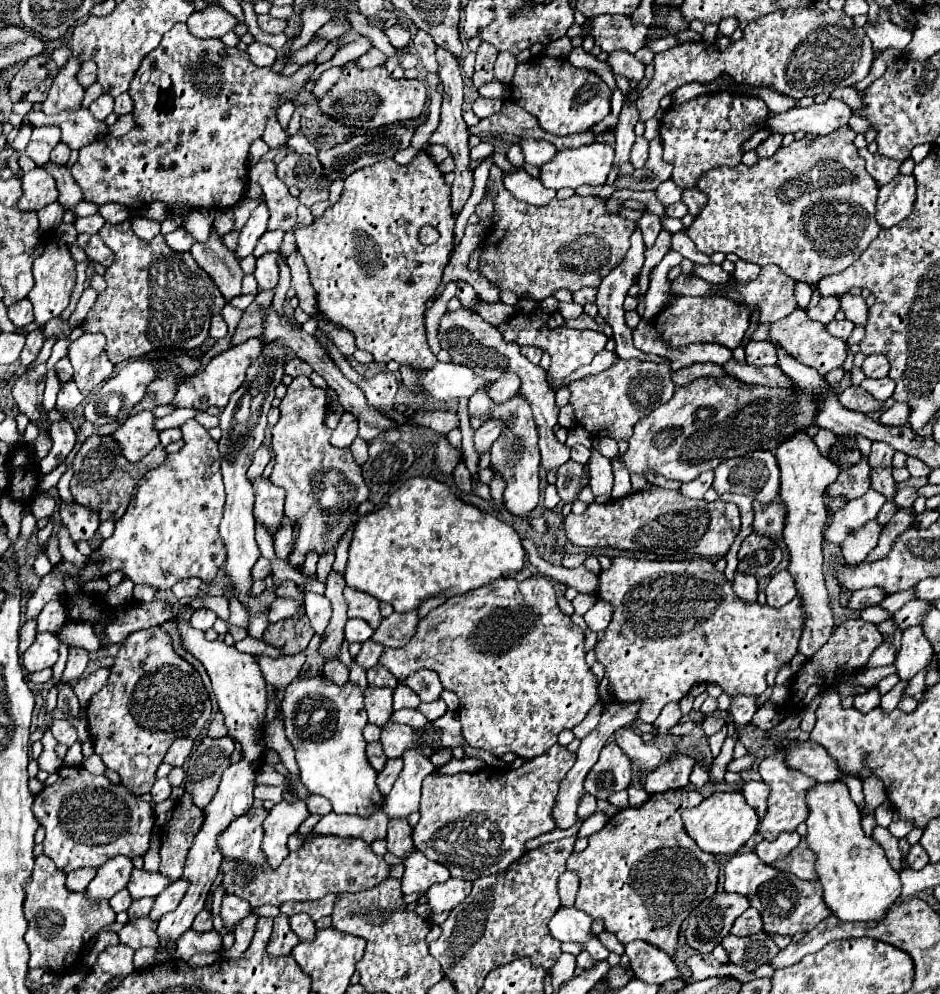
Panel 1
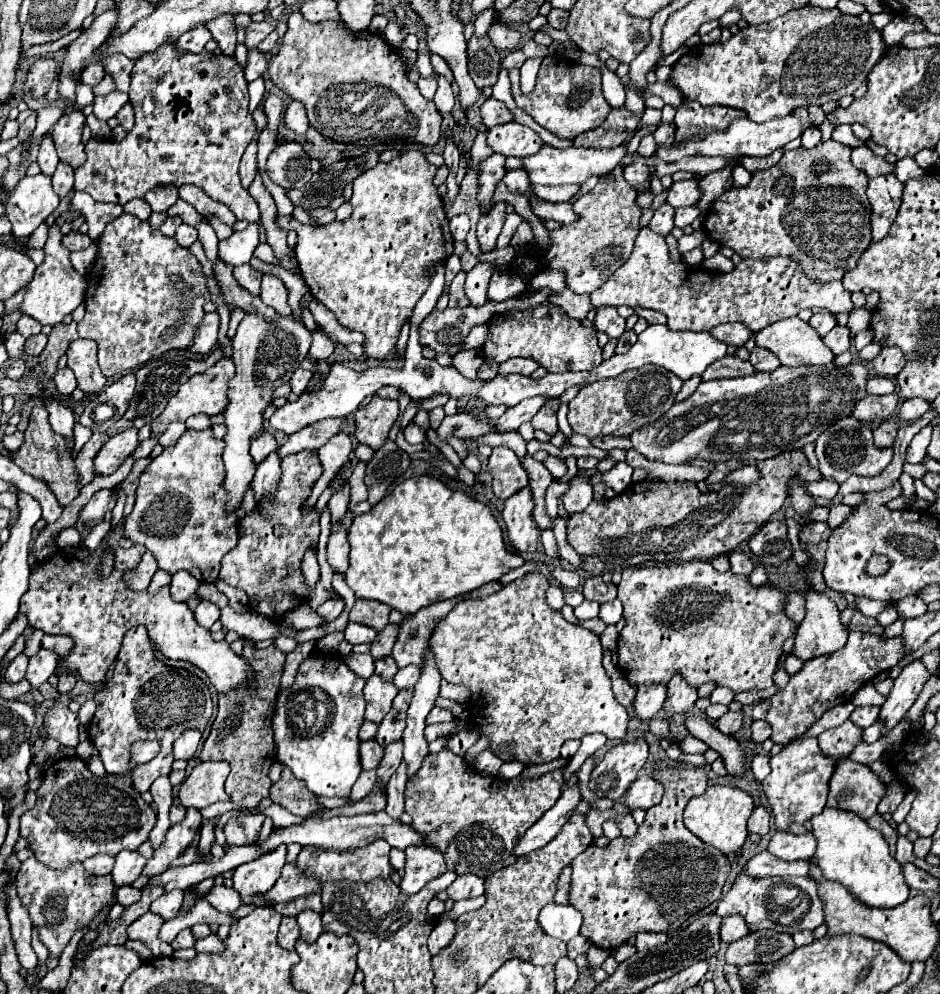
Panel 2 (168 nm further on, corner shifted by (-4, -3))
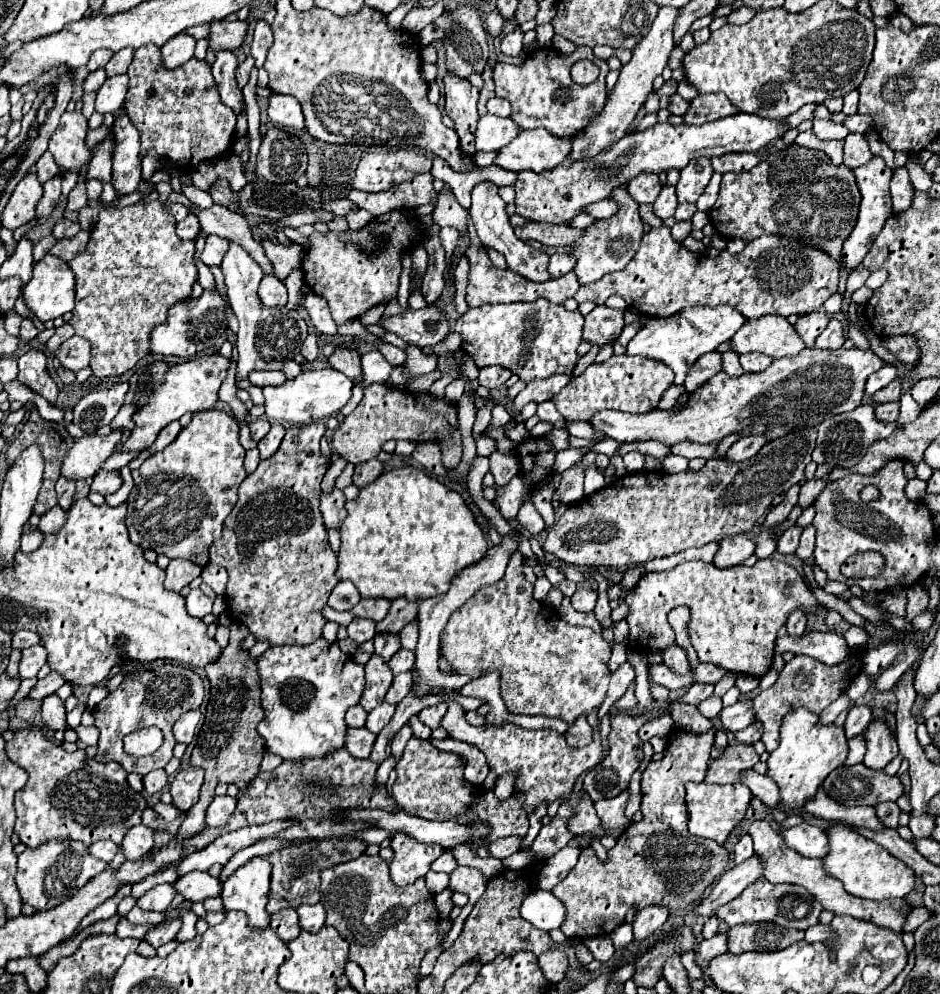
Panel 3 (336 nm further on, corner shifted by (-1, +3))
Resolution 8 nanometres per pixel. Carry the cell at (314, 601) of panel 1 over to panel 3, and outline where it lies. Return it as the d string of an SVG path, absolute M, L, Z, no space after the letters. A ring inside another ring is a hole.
M343 580L333 588L333 592L329 596L329 606L333 610L351 610L359 600L361 600L361 596L359 596L357 588L353 588L353 584Z

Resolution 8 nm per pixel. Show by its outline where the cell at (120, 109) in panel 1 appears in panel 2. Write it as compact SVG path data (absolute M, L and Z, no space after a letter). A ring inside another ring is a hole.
M130 102L124 104L124 106L120 108L120 112L116 114L116 118L118 118L118 122L120 122L122 128L132 130L132 126L134 126L134 108L132 108L132 104L130 104Z

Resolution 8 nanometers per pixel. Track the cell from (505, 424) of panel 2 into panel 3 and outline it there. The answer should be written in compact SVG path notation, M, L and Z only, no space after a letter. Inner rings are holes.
M565 372L565 374L557 374L557 376L549 376L547 380L537 380L537 382L529 382L527 388L515 398L515 406L523 408L527 402L543 402L543 400L551 400L553 394L557 394L561 388L565 388L571 382L573 374Z

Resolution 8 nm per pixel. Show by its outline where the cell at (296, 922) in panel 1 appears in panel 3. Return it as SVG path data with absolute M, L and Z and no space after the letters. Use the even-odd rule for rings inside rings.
M301 904L297 908L297 914L299 914L299 920L303 920L299 926L307 932L319 932L325 924L325 908L321 904Z

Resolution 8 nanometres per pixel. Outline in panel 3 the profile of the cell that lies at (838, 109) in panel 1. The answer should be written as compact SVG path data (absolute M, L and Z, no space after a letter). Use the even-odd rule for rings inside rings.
M735 114L701 126L673 126L655 124L643 132L627 132L621 140L593 156L593 160L563 160L549 172L521 170L515 180L515 206L517 214L533 222L569 224L589 204L611 196L617 184L629 184L641 172L661 174L669 170L683 170L691 160L699 156L723 156L727 152L757 152L771 140L785 134L785 124L779 120L759 118L755 114Z

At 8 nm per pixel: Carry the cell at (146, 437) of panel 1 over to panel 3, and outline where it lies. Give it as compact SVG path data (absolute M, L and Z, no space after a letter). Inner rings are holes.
M115 430L109 436L83 436L75 438L73 446L63 458L61 476L67 480L87 480L95 476L99 466L111 456L121 440L121 432Z

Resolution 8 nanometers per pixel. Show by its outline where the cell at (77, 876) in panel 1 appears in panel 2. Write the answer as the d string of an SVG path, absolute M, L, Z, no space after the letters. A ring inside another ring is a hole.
M92 856L88 860L84 860L84 870L88 870L90 874L96 874L96 876L104 876L104 874L110 874L114 866L114 858L112 856Z

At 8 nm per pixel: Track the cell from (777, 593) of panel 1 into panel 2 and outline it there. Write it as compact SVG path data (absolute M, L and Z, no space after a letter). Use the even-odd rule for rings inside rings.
M796 592L786 594L786 604L784 604L784 612L788 618L792 618L796 624L800 624L800 620L804 618L804 598Z

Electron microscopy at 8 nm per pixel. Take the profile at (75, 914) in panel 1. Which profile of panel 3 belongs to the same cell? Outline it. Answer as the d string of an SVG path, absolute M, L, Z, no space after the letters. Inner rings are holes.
M49 840L41 848L27 848L17 860L17 888L23 902L35 910L49 910L71 898L95 874L105 870L105 862L89 856L89 848L75 840Z

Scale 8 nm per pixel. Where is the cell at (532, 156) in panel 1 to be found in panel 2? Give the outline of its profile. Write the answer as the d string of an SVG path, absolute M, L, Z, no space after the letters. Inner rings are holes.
M508 122L504 126L496 126L494 130L488 132L488 144L492 146L494 152L500 152L504 156L518 156L526 158L528 154L536 154L544 142L540 136L518 122Z

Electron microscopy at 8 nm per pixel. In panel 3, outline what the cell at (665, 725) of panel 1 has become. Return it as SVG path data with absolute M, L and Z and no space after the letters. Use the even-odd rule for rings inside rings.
M671 644L669 648L663 648L661 654L663 654L663 664L667 664L669 668L673 668L673 672L687 674L689 660L687 660L687 652L681 646Z

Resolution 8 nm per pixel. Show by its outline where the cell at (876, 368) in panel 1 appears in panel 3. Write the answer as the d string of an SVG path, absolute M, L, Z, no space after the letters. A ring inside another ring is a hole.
M913 336L885 338L883 346L887 346L905 364L917 364L917 360L921 358L921 350L917 348L917 340L913 340Z

